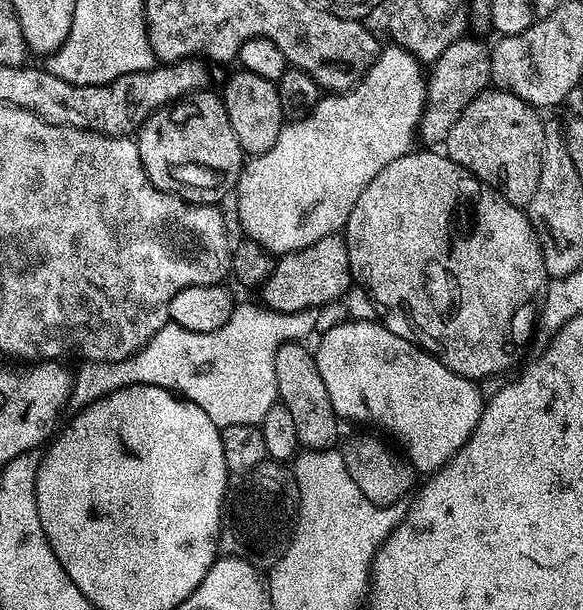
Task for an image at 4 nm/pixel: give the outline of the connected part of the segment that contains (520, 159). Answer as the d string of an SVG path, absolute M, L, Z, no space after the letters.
M497 87L487 89L464 107L444 142L447 157L494 188L508 203L519 207L529 207L532 195L536 195L545 150L543 114L524 99Z

